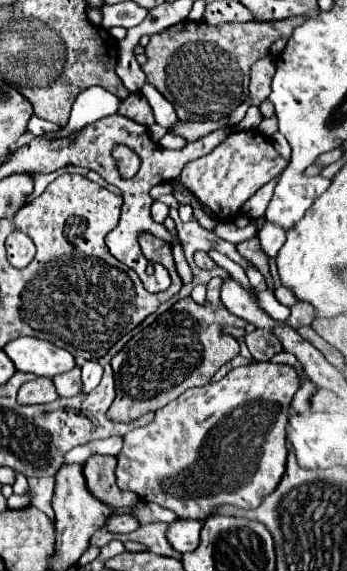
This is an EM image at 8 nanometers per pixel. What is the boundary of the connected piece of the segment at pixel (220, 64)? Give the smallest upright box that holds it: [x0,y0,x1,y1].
[142,16,306,120]

